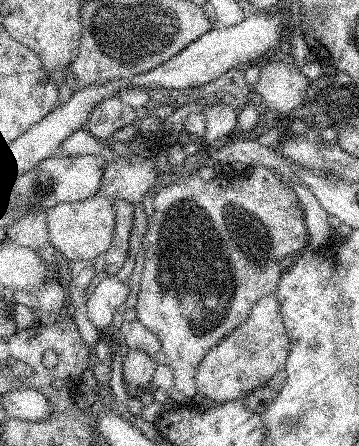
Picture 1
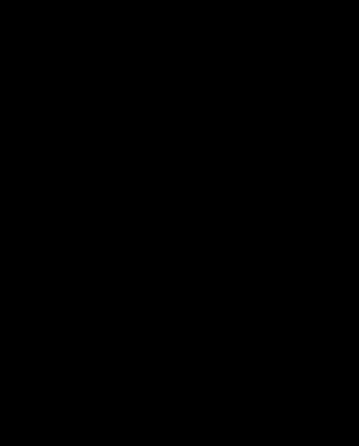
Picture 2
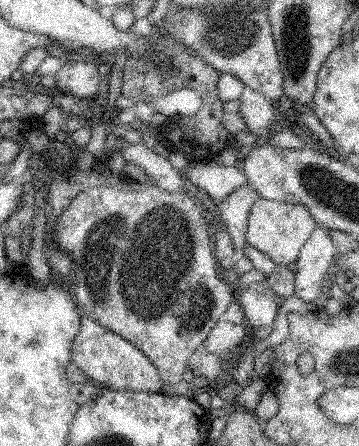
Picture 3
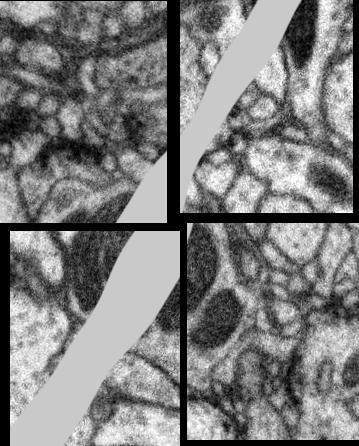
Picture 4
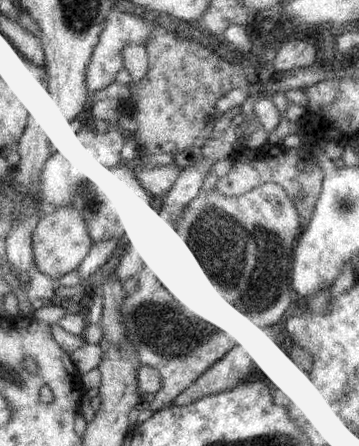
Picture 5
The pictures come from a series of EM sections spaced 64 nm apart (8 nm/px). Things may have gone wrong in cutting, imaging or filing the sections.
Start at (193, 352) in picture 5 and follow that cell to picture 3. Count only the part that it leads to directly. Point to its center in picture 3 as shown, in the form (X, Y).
(143, 266)

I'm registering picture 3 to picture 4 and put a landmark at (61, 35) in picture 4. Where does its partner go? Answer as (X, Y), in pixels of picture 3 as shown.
(98, 51)

